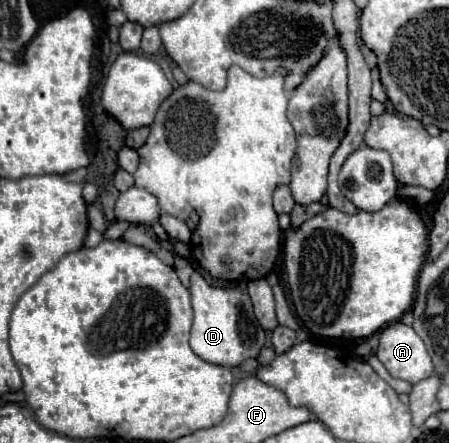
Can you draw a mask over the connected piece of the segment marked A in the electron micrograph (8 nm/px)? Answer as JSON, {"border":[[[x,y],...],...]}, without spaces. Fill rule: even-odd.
{"border":[[[401,321],[385,327],[377,357],[387,367],[391,377],[403,379],[411,385],[433,375],[433,363],[421,337]]]}

